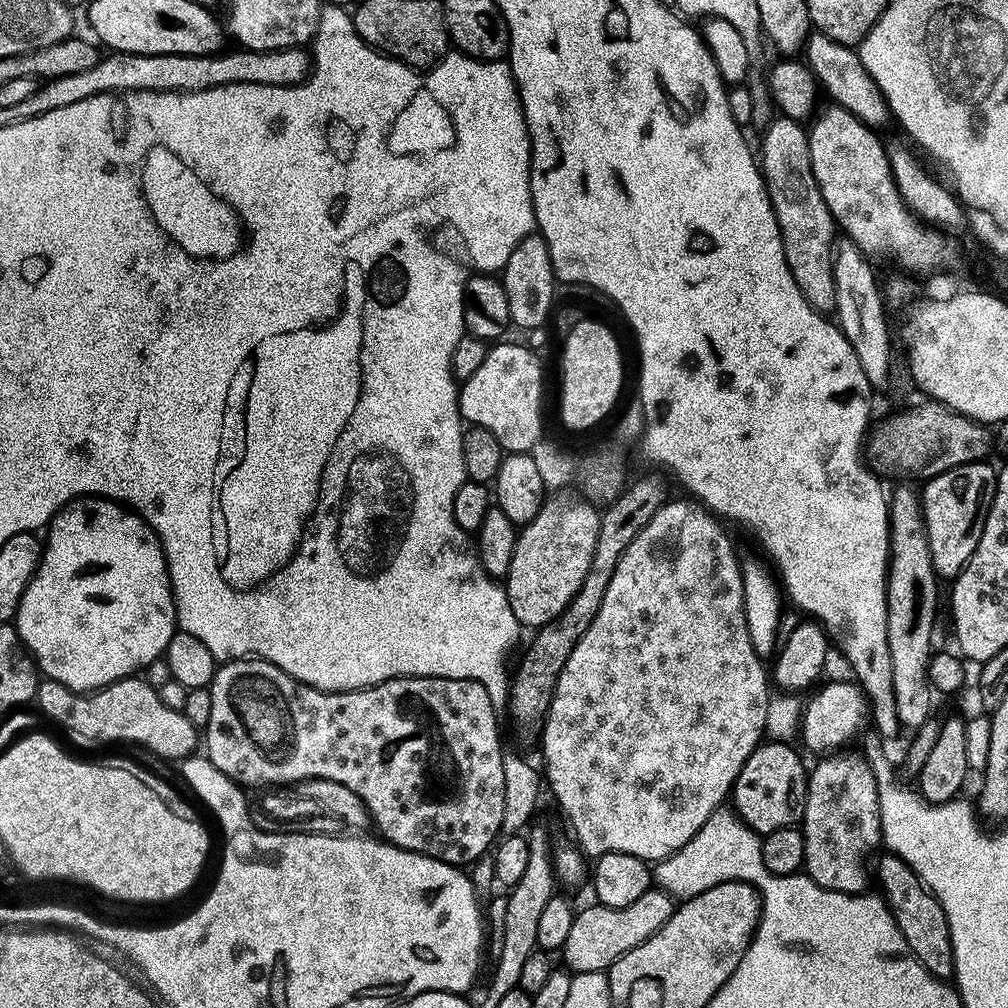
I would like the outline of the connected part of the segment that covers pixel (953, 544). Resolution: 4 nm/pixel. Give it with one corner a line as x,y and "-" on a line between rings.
988,462
959,464
946,473
929,479
922,488
924,525
930,542
930,554
934,558
937,577
955,578
976,553
978,542
984,533
988,507
996,493
997,469

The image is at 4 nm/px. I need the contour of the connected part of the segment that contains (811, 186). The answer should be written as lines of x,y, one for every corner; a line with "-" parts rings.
781,115
763,129
764,141
758,148
758,167
764,177
764,186
780,227
784,257
796,285
817,310
833,307
835,278
833,276
834,239
838,225
833,220
820,188
814,178
810,162
810,146
805,125

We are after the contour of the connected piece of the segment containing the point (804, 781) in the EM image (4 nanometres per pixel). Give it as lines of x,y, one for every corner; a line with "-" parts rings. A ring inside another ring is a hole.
786,742
757,744
750,758
746,758
736,783
732,785
731,807
761,837
774,830
799,825
804,818
809,769
804,768
799,754
790,747
792,746

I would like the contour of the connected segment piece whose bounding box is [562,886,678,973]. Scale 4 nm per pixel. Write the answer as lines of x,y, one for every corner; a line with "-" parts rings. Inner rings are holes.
659,886
649,888
638,902
630,902
630,906
611,908
605,904
589,903
589,908
581,907
574,918
574,926
570,926
570,934
562,949
562,955
573,973
600,971
607,973
622,954
634,950
646,938
653,936
676,912
678,904
671,894

